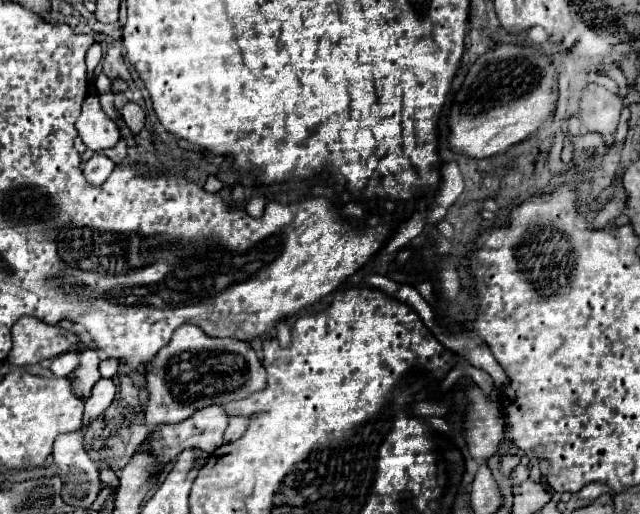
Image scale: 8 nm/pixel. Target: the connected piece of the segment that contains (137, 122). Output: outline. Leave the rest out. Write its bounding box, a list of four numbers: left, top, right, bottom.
[121,103,145,135]

